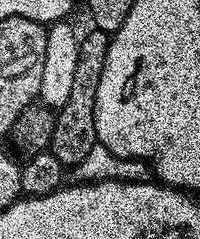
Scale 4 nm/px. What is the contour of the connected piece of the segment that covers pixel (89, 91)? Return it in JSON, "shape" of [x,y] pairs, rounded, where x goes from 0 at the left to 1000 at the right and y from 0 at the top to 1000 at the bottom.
{"shape":[[[460,126],[400,155],[390,276],[375,297],[375,343],[360,347],[355,393],[335,427],[285,469],[275,561],[255,577],[240,632],[295,661],[330,707],[380,707],[485,594],[485,548],[475,544],[475,393],[495,393],[495,326],[515,326],[515,268],[535,259],[535,209],[555,163],[550,138],[500,126]]]}

